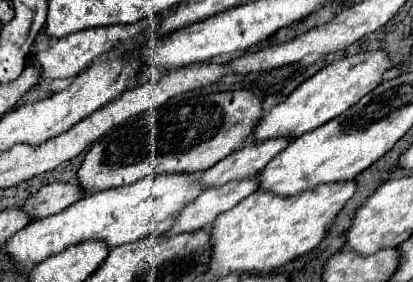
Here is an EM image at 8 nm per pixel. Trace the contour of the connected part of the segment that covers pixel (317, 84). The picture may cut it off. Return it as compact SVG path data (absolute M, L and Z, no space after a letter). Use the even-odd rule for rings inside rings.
M366 51L366 53L354 55L354 57L344 57L344 59L338 59L330 65L326 65L314 77L300 83L282 103L278 103L268 113L264 113L262 119L258 121L258 125L254 127L250 139L254 143L266 141L266 139L276 139L276 137L296 139L296 137L328 123L336 115L342 115L344 111L348 111L366 93L370 93L382 81L384 71L388 71L388 69L390 69L390 61L388 61L386 53L382 53L382 51Z

